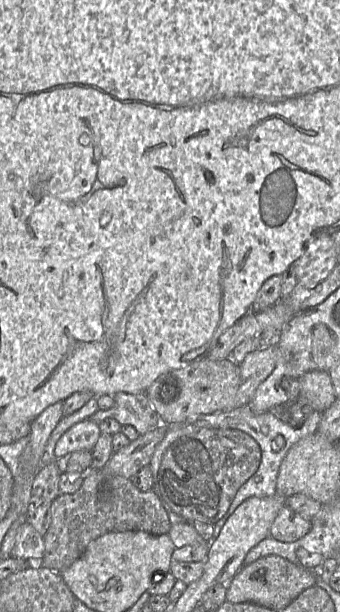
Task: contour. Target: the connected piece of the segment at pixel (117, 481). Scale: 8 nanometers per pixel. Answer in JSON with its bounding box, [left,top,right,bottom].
[40,469,171,574]

